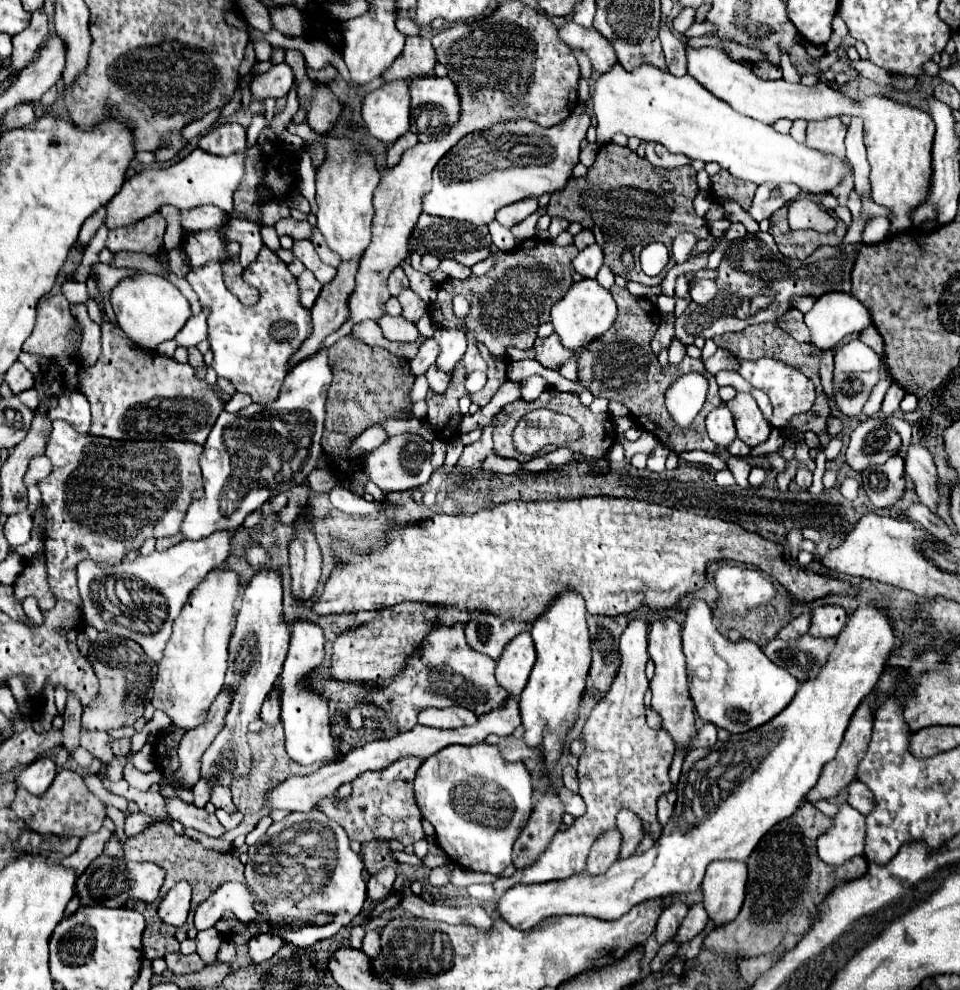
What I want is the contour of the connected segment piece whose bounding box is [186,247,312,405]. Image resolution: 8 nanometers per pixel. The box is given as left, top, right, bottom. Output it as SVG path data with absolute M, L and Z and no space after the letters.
M262 247L258 259L246 269L246 283L260 291L260 299L256 305L242 305L242 301L226 289L226 285L222 281L220 265L202 265L200 269L192 269L186 275L186 279L192 285L192 289L196 291L202 309L210 309L207 323L208 341L210 341L210 347L214 353L212 369L218 373L218 377L232 381L236 391L248 393L254 403L268 405L268 403L276 401L276 397L280 395L282 383L290 371L290 359L300 349L300 345L312 335L312 331L308 331L308 329L312 329L310 311L300 305L296 277L288 271L286 263L272 249Z

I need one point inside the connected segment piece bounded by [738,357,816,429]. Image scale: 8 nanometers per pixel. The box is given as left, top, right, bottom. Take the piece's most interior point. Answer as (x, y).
(791, 393)

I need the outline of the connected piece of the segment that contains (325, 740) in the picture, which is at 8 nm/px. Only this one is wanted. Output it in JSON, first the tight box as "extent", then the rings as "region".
{"extent":[282,621,336,765],"region":[[[296,621],[292,625],[292,639],[290,639],[290,651],[284,661],[282,669],[282,725],[286,733],[286,751],[296,763],[312,765],[312,763],[326,763],[336,759],[334,739],[332,739],[332,721],[326,705],[324,693],[318,693],[308,687],[304,681],[306,675],[318,667],[324,659],[324,633],[318,625],[308,621]]]}

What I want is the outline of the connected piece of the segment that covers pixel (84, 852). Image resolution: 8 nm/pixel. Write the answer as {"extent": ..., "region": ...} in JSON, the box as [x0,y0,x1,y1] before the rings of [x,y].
{"extent":[62,827,112,875],"region":[[[102,827],[100,831],[96,833],[90,833],[88,837],[84,837],[76,849],[76,853],[72,853],[70,857],[62,859],[62,865],[68,865],[68,867],[74,867],[76,873],[80,875],[96,857],[102,855],[102,849],[104,849],[104,843],[112,837],[112,831]]]}

